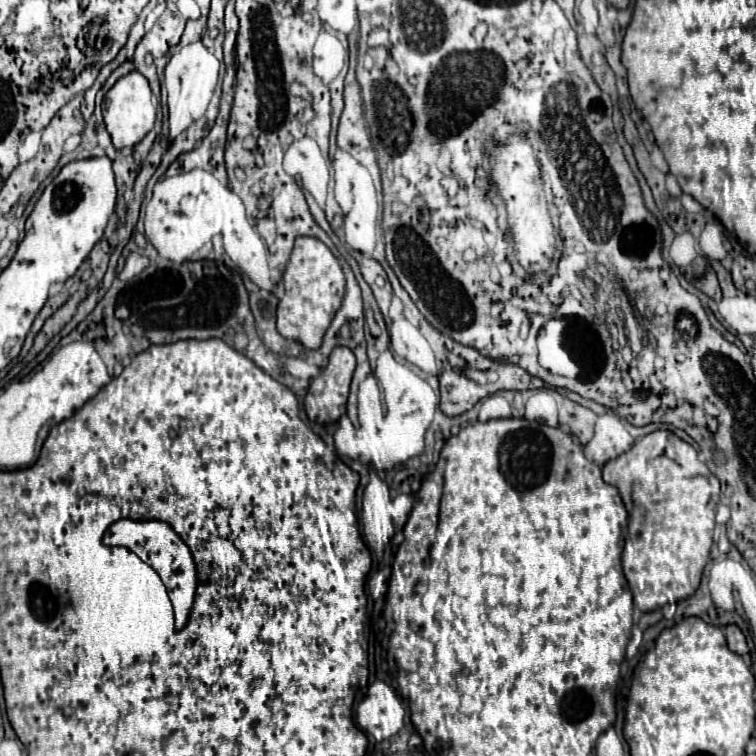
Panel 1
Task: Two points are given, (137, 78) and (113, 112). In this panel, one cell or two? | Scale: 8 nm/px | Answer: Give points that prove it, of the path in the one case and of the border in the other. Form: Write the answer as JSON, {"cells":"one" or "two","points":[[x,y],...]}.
{"cells":"one","points":[[121,92]]}

